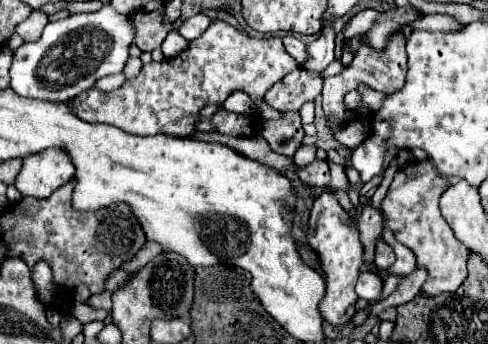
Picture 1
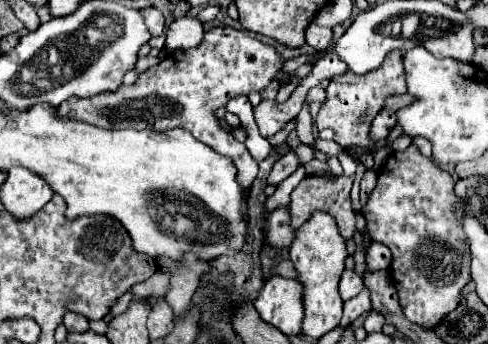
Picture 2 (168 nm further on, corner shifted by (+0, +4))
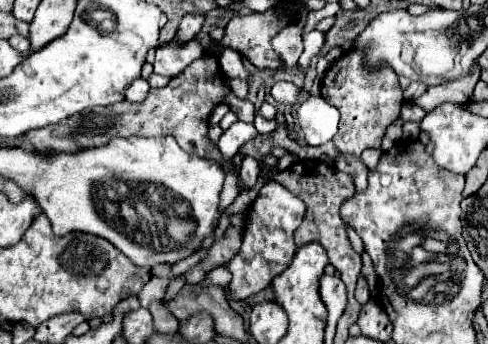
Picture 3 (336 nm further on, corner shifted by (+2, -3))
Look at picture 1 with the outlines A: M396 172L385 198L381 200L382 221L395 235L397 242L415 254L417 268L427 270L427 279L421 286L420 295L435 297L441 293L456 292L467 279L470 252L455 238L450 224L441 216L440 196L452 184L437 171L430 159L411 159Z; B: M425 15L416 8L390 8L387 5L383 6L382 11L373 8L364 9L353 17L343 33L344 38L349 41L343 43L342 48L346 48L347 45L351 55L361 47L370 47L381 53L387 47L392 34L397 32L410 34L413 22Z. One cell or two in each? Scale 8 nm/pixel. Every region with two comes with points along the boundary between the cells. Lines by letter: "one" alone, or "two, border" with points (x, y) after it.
A: one
B: two, border (380, 11), (370, 27), (363, 33), (353, 35), (349, 39)

